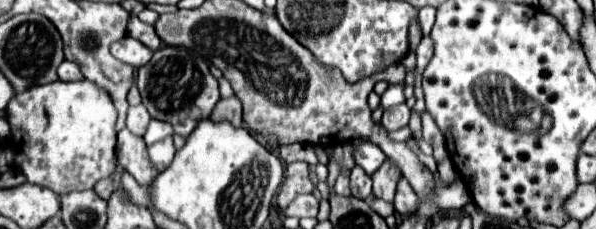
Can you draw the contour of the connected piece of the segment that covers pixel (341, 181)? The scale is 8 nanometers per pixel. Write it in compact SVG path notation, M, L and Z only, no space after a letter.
M341 169L337 183L335 183L335 191L339 195L349 195L349 169Z

